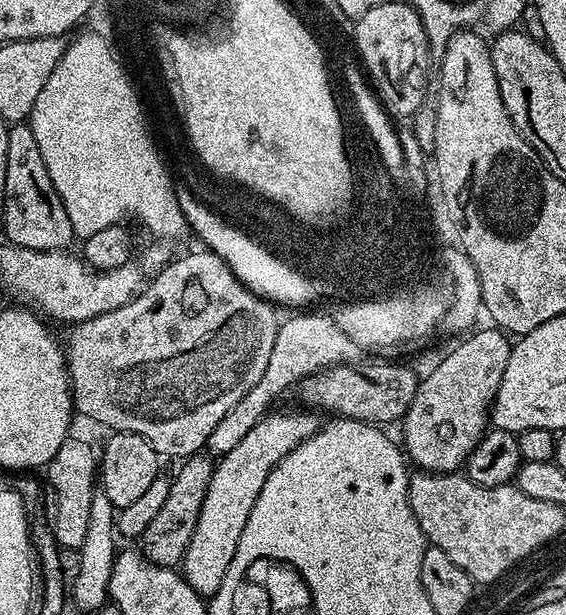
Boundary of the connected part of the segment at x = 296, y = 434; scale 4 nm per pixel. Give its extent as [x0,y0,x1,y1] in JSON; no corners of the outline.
[182,411,317,598]

